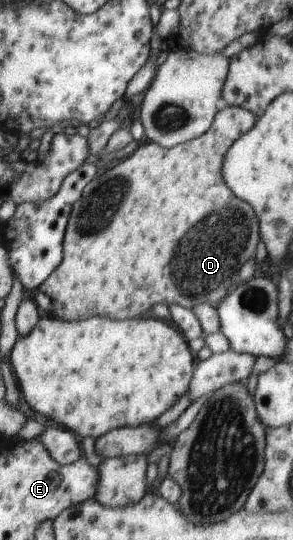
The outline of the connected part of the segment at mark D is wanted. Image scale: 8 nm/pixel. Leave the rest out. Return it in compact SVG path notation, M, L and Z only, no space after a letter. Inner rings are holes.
M223 105L216 112L210 129L200 137L178 144L170 149L163 148L154 142L144 143L144 145L138 146L132 155L121 160L118 165L107 167L110 171L106 171L102 177L96 176L92 179L82 190L82 197L72 206L63 239L63 260L38 289L38 291L46 293L48 297L52 298L53 309L48 315L66 320L88 319L88 317L94 317L94 315L104 315L104 317L110 317L110 319L124 319L124 317L140 317L156 303L166 303L166 305L178 303L178 305L184 305L188 309L192 309L195 305L201 303L209 303L216 308L225 298L225 295L240 283L238 275L240 267L254 255L258 242L261 240L257 215L250 209L250 205L238 201L238 198L232 195L232 191L228 189L222 175L227 151L239 137L250 131L256 122L257 117L251 111L238 106ZM226 209L232 209L232 211L228 211L228 217L222 217L222 221L220 221L220 217L216 217L216 223L204 223L214 213L222 215Z

